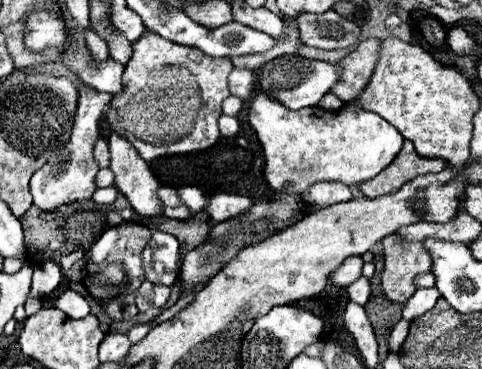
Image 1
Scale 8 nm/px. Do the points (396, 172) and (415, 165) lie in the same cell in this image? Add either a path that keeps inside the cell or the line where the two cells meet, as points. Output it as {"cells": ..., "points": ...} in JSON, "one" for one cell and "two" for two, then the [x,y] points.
{"cells":"one","points":[[405,167]]}

